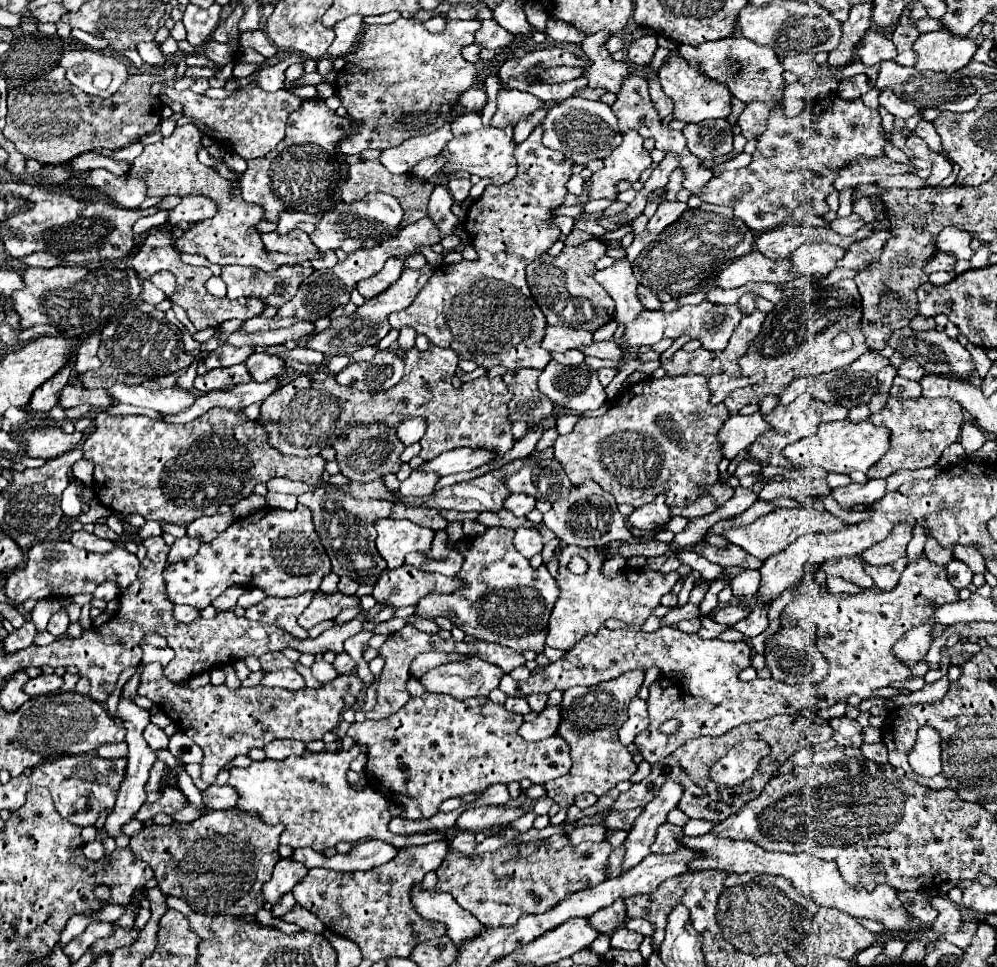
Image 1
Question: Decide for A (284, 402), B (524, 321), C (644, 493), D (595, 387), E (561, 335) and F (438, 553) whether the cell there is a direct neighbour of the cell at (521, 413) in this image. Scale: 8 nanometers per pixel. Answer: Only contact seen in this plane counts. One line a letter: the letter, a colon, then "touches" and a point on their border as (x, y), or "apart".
A: touches (510, 399)
B: touches (525, 367)
C: apart
D: touches (541, 391)
E: apart
F: apart

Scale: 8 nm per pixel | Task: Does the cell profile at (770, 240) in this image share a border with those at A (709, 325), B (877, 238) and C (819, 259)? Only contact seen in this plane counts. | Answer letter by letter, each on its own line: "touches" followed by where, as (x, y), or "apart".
A: apart
B: touches (861, 238)
C: touches (810, 240)

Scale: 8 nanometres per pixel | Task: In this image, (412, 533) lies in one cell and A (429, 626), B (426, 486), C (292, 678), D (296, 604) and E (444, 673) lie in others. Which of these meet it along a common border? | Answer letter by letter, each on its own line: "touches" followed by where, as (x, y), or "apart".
A: apart
B: apart
C: apart
D: apart
E: apart

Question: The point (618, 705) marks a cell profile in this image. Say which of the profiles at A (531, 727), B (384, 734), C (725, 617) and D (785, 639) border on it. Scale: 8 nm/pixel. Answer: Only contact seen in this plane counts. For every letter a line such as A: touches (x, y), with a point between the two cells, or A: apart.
A: touches (561, 719)
B: touches (570, 757)
C: apart
D: touches (606, 680)

